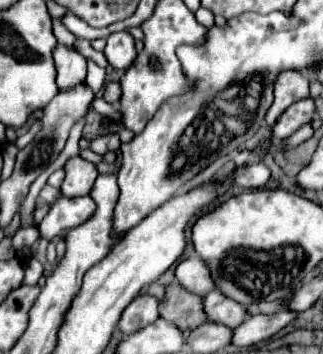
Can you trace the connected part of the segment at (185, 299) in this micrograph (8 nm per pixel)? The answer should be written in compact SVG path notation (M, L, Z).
M172 282L166 286L166 296L160 304L160 318L172 322L186 334L198 324L206 322L202 312L202 298L198 294L186 292L178 282Z

